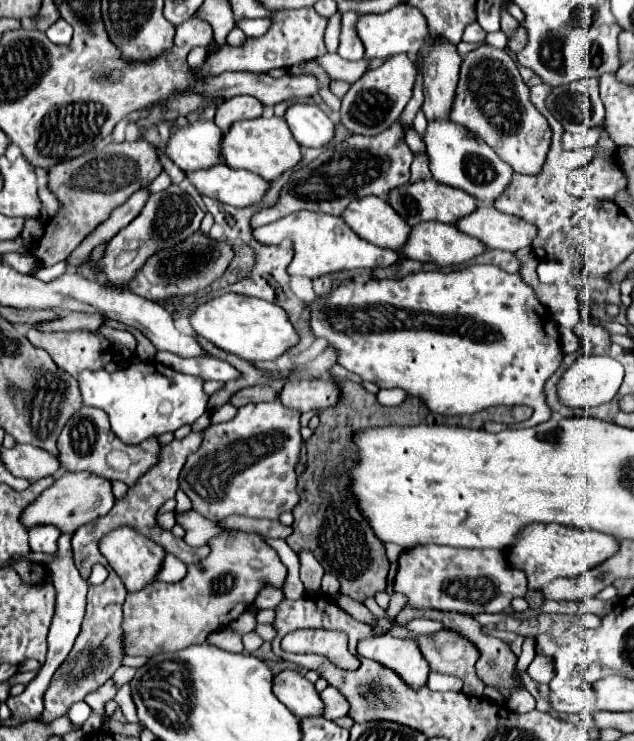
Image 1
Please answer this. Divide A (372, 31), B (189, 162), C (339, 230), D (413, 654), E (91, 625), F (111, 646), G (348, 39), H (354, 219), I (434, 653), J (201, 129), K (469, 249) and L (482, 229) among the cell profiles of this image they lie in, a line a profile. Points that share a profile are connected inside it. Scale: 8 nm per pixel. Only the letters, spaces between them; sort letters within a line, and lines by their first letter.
A
B J
C
D
E F
G
H
I
K
L

